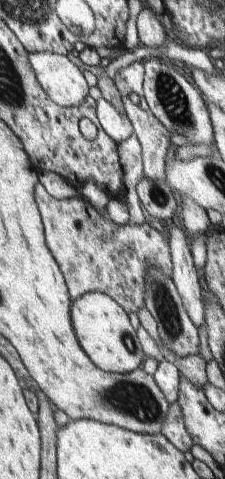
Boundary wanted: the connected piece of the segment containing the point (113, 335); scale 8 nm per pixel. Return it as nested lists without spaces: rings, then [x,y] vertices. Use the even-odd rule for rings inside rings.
[[[88,292],[72,301],[71,322],[83,350],[96,367],[105,372],[127,374],[140,367],[145,353],[141,348],[137,331],[128,318],[127,311],[111,296],[102,292]]]

